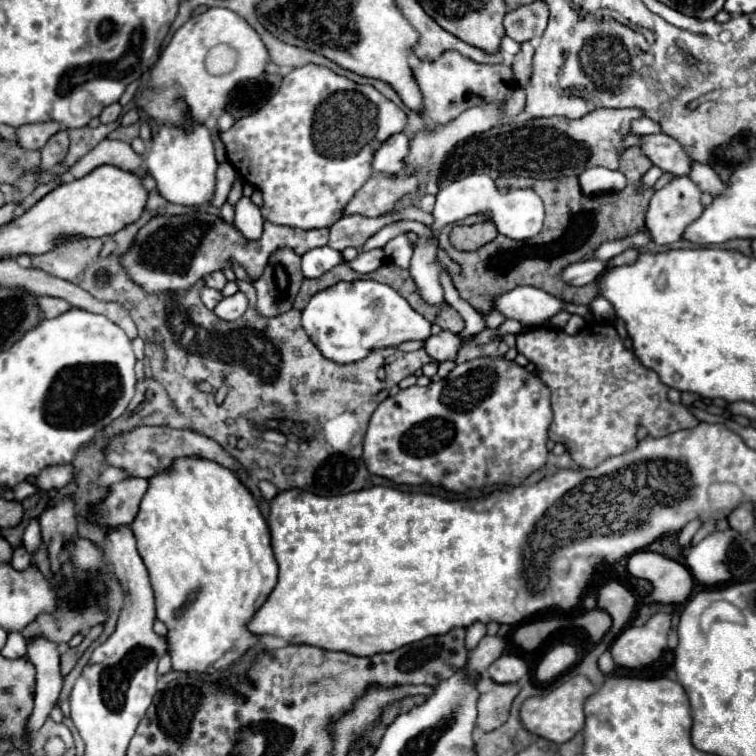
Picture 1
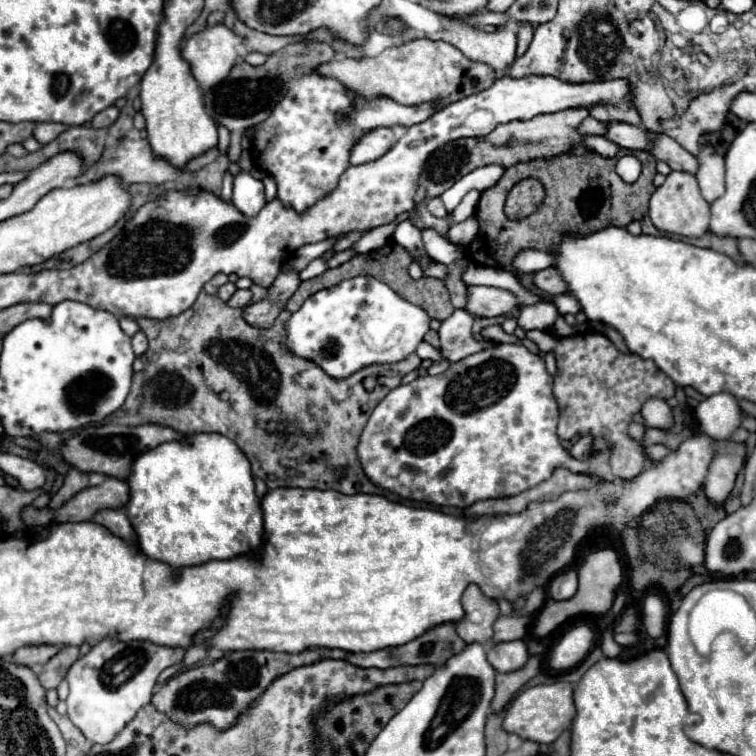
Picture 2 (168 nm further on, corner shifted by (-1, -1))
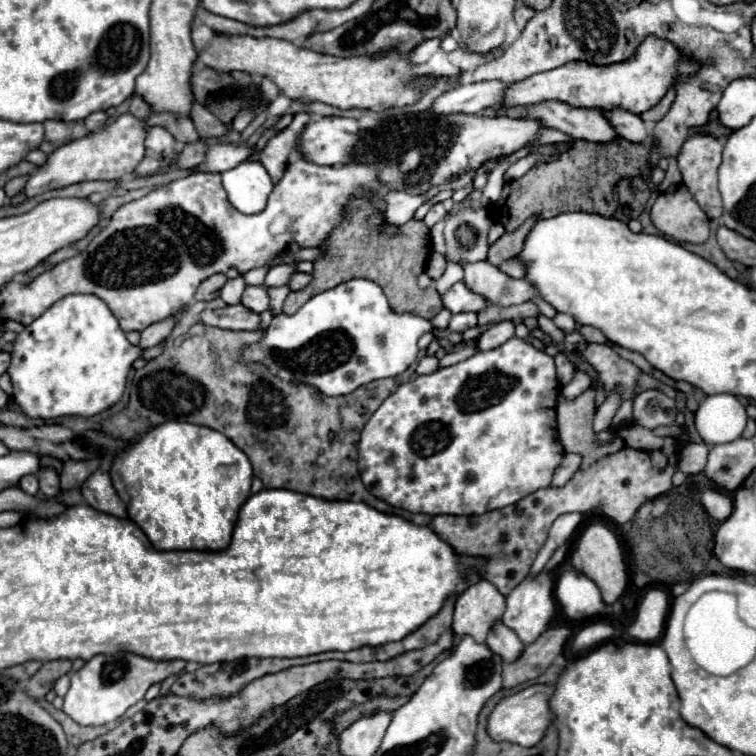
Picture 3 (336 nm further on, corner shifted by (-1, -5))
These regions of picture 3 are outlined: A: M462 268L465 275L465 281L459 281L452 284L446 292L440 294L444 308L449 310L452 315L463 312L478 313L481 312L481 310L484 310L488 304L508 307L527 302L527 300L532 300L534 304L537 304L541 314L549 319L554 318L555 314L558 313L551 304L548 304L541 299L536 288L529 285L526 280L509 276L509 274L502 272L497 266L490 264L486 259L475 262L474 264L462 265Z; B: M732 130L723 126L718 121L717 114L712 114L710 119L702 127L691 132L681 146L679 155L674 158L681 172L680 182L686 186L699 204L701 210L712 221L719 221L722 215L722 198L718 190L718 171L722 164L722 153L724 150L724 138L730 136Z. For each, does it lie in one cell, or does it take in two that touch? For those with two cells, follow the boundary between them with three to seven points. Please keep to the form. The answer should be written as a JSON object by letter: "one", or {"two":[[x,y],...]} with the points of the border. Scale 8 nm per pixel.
{"A":{"two":[[465,281],[465,284],[470,289],[488,303]]},"B":{"two":[[696,131],[710,135],[723,138]]}}

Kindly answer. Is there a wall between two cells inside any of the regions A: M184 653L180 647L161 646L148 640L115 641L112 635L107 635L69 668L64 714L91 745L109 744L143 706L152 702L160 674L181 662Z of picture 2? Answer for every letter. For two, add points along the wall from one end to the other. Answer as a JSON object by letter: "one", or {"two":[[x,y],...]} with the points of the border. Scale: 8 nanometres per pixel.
{"A":"one"}

